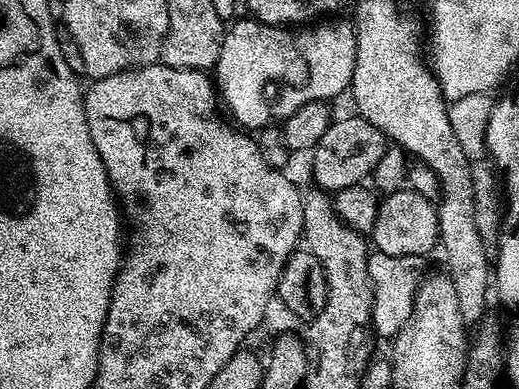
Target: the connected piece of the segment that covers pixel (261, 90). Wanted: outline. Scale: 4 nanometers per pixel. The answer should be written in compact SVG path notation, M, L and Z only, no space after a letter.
M238 18L226 29L220 58L212 69L220 104L231 112L233 123L243 130L261 130L275 122L285 122L300 106L317 100L333 101L333 96L345 93L356 66L356 34L349 19L334 18L331 24L314 22L309 26L279 26L262 24L256 19Z

